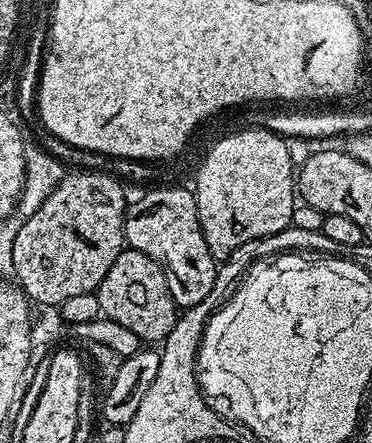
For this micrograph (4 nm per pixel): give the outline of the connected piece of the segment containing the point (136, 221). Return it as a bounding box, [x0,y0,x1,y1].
[124,185,217,309]

